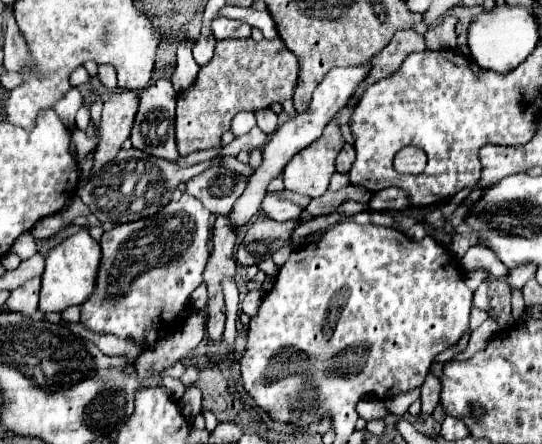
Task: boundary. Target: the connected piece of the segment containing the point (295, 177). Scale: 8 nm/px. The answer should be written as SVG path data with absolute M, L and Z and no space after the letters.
M330 121L322 133L320 139L316 139L312 145L308 145L306 149L302 149L300 153L296 153L288 165L284 167L282 171L282 179L284 179L284 187L288 191L294 191L294 193L302 193L302 195L308 195L308 197L320 197L326 193L328 189L328 183L330 183L330 177L334 175L334 161L336 161L336 155L340 153L340 149L344 147L344 137L342 137L342 131L340 131L340 125L338 121Z

